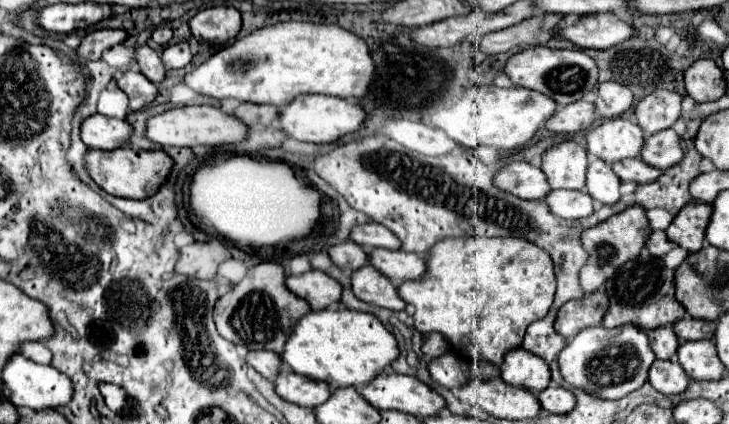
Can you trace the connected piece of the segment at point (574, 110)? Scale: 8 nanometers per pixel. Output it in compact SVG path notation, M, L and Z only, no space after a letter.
M576 101L566 107L560 107L552 119L548 119L546 129L554 133L578 133L592 127L592 123L598 119L594 103L588 101Z

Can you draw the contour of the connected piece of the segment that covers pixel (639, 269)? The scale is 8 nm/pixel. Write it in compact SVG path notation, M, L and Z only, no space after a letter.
M630 261L620 267L614 277L606 283L606 293L610 295L610 309L604 315L602 325L608 329L622 325L656 329L662 325L672 325L686 315L686 309L674 297L674 271L664 265L652 267L648 263Z

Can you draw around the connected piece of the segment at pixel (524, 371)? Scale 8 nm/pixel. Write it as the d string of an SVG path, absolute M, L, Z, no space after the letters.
M518 347L508 351L504 363L500 365L500 377L516 387L522 387L534 395L542 393L550 383L550 367L542 363L540 357Z

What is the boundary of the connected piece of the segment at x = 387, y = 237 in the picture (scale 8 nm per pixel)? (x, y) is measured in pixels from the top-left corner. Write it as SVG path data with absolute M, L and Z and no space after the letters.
M366 223L352 229L352 241L358 241L364 247L384 247L384 249L400 249L402 241L380 223Z

